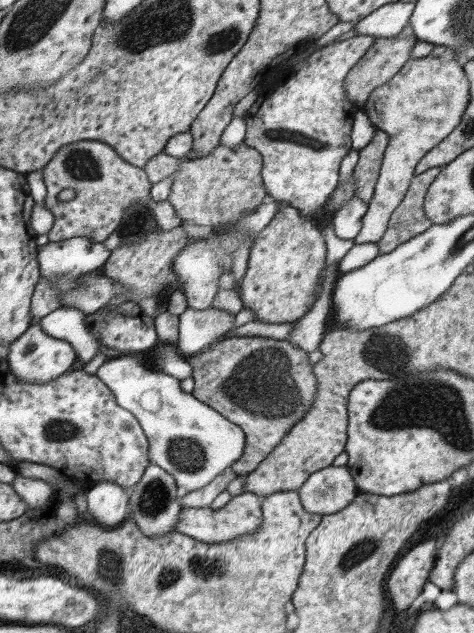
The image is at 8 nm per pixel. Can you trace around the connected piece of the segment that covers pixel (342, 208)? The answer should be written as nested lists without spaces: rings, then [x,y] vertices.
[[[352,196],[350,200],[346,200],[336,208],[331,227],[335,229],[336,236],[342,240],[354,240],[361,231],[363,225],[363,217],[366,215],[368,204],[358,196]]]

